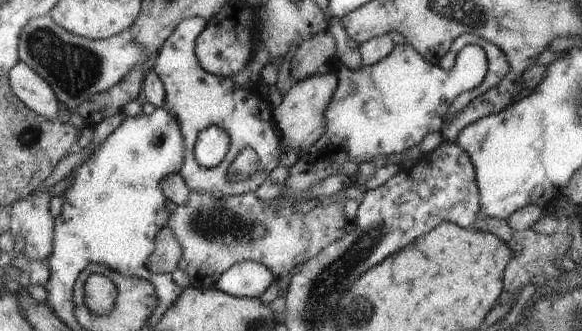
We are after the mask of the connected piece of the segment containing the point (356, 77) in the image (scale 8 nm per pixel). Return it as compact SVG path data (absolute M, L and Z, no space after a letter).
M468 43L459 50L457 65L451 71L445 71L437 65L429 63L421 57L411 45L397 44L391 53L375 65L362 65L359 70L349 68L337 57L325 64L319 73L331 73L337 77L337 87L331 97L331 103L325 111L325 131L315 143L312 149L304 151L296 164L290 167L289 176L285 179L284 190L280 197L291 198L290 208L307 207L310 201L321 197L322 187L320 182L324 179L337 175L339 169L347 161L358 164L367 163L379 159L379 157L391 157L399 155L406 149L419 146L419 143L429 134L441 131L445 125L445 116L449 113L451 103L457 99L457 95L469 89L479 87L483 83L488 72L488 59L486 53L474 43Z

